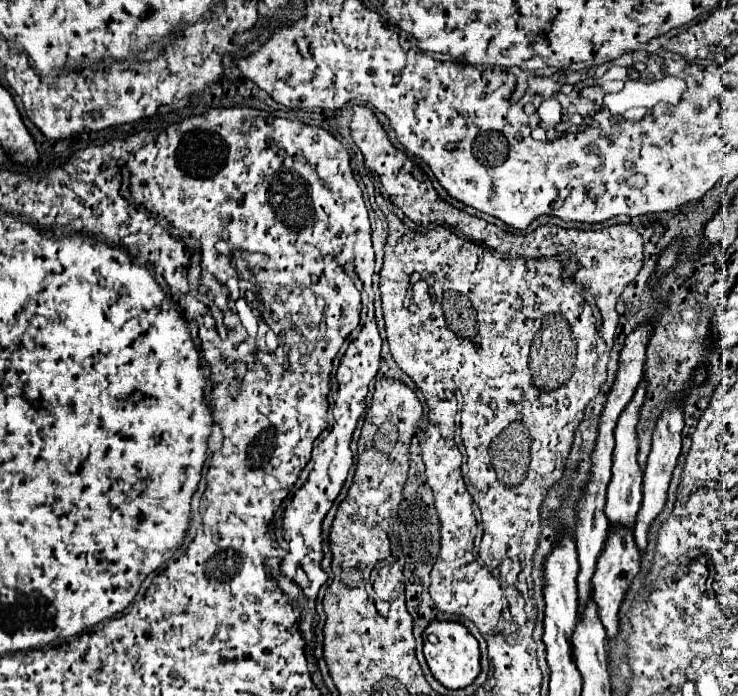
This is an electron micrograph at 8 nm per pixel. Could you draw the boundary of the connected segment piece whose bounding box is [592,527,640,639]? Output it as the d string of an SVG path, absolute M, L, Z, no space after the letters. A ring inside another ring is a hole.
M616 527L614 531L608 533L604 551L602 551L600 559L598 559L596 573L594 573L594 579L592 579L592 583L594 583L592 599L598 605L598 615L600 615L602 625L606 627L608 639L616 639L616 635L620 633L620 619L618 619L620 605L622 605L622 601L624 601L634 577L638 575L638 571L640 571L640 553L638 553L638 547L634 543L632 531Z

